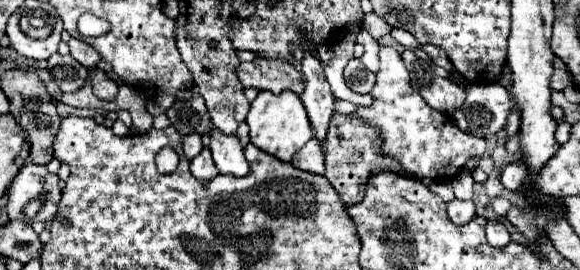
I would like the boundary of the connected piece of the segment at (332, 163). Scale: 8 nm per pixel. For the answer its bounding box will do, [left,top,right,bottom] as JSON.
[325,115,401,205]

